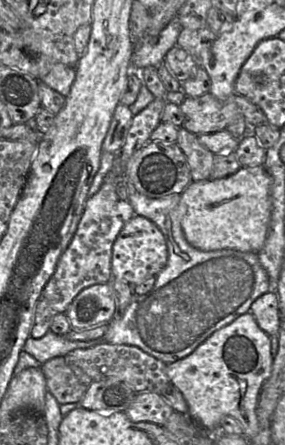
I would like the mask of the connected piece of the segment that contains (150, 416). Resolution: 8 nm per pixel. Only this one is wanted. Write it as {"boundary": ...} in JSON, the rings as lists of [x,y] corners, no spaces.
{"boundary":[[[137,393],[124,413],[132,422],[149,422],[165,425],[174,409],[157,393]]]}

